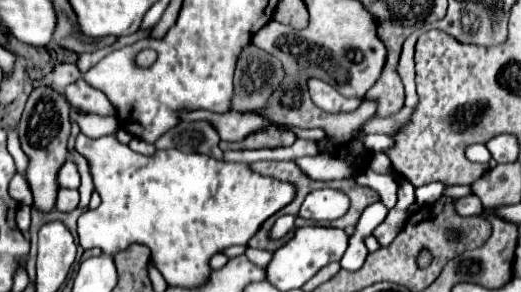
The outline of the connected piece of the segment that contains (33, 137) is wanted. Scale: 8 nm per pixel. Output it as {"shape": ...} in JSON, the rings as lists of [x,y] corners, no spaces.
{"shape":[[[39,85],[31,91],[23,117],[19,121],[19,141],[21,149],[29,157],[27,181],[33,191],[33,205],[41,211],[51,211],[55,207],[59,183],[57,175],[61,165],[67,161],[67,139],[71,135],[71,107],[63,89],[53,85]]]}

